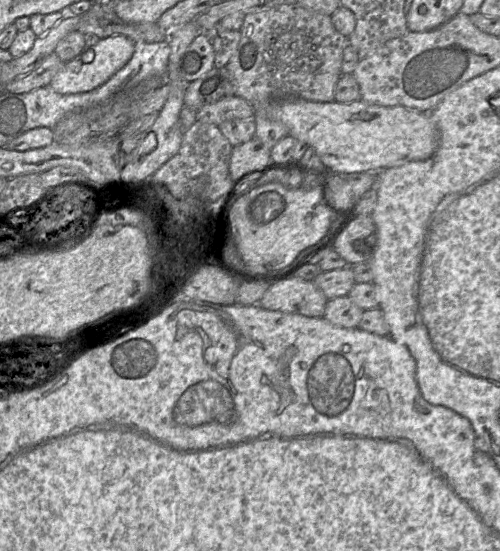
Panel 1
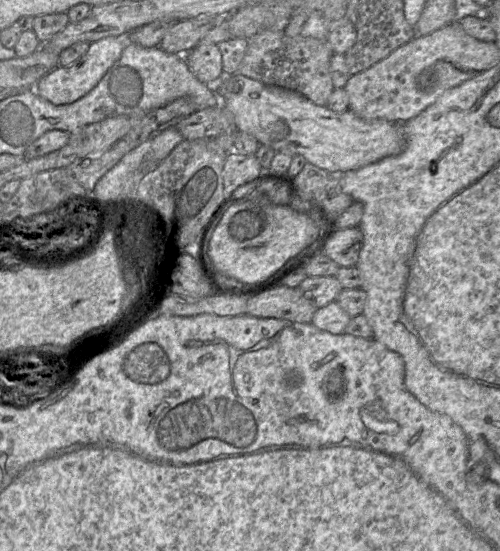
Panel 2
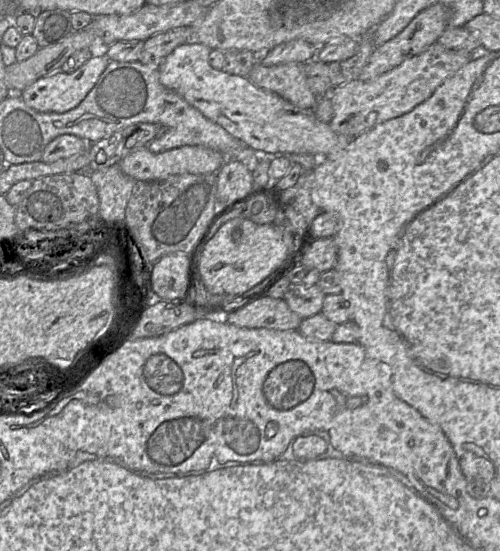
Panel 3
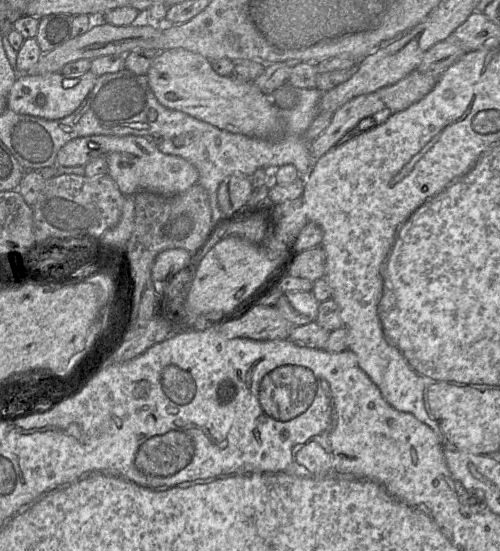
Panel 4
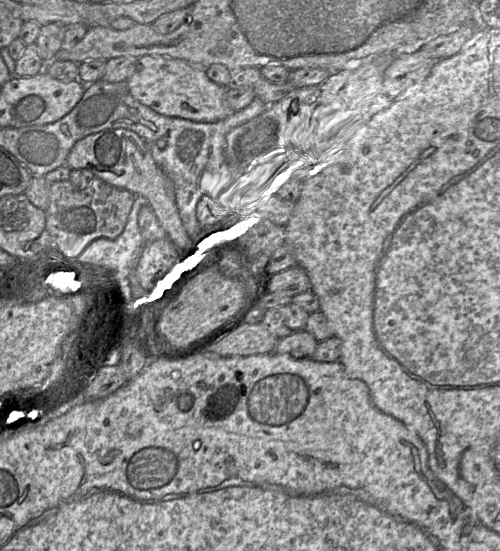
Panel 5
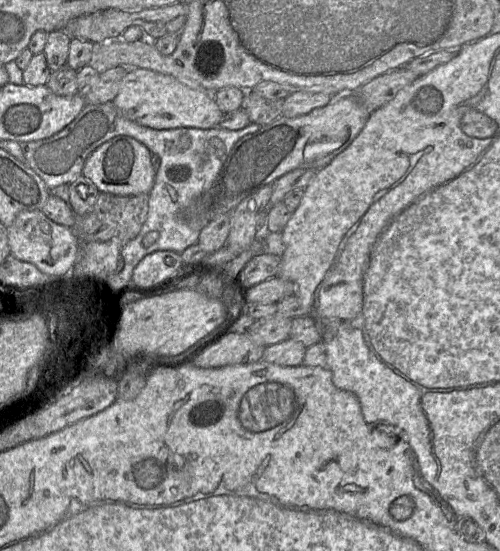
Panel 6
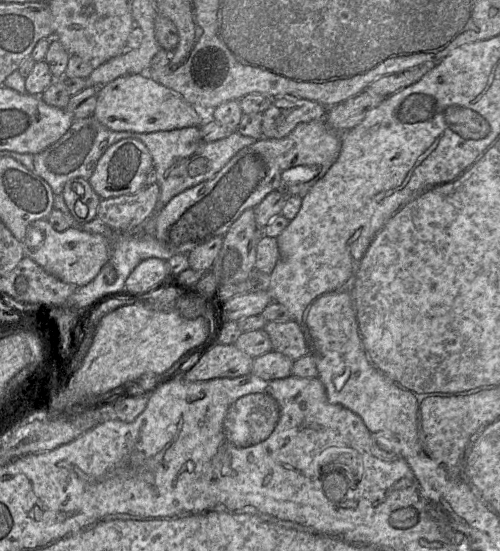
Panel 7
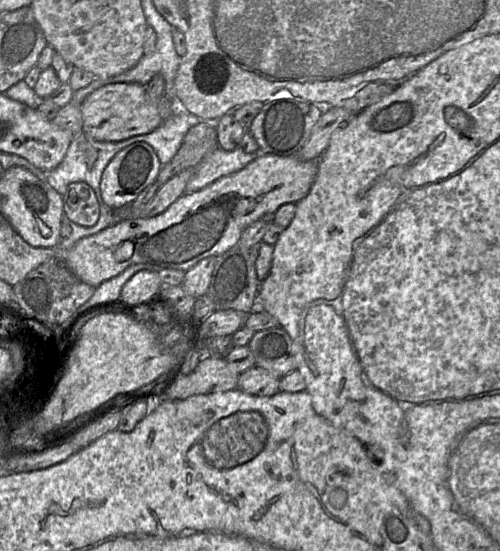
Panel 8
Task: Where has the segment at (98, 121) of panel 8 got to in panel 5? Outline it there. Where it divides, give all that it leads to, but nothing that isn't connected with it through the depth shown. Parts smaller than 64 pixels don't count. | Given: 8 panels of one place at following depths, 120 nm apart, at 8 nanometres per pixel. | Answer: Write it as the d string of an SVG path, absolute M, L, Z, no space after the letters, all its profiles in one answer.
M143 56L127 80L131 95L155 112L198 123L214 123L227 119L234 111L227 100L227 90L212 81L206 69L167 56Z

